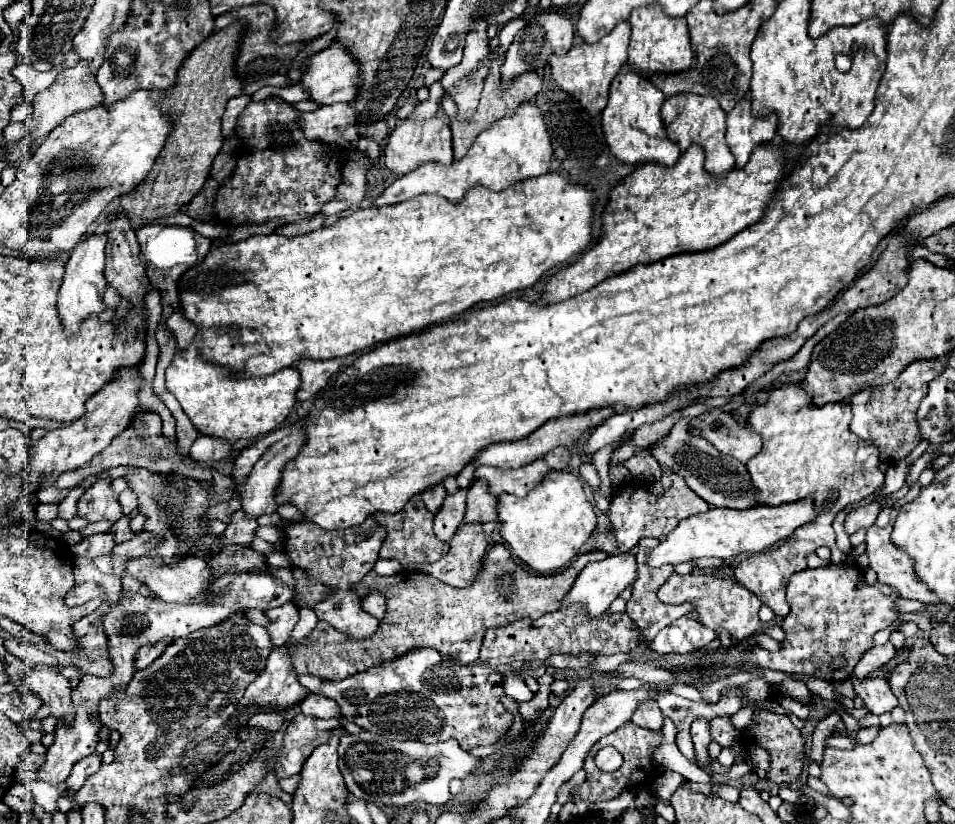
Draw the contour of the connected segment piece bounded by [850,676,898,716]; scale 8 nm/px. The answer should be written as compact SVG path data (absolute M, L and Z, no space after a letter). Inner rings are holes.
M850 678L852 684L854 684L854 690L856 694L864 700L866 708L880 716L884 712L890 712L892 708L898 706L898 700L896 696L892 694L888 682L884 678L866 678L866 680L858 680L858 678Z

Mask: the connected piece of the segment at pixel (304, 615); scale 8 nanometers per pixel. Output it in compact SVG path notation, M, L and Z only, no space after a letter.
M302 608L300 610L300 620L298 620L298 624L296 624L296 628L292 630L292 636L290 636L290 644L296 644L296 642L300 642L302 638L306 638L312 630L314 630L314 626L316 626L316 614L312 612L312 610L306 610L306 608Z

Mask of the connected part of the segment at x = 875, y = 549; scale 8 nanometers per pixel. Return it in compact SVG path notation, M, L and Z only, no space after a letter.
M892 524L886 528L870 526L866 534L866 554L870 558L870 568L878 574L878 580L896 588L902 598L914 598L924 604L938 604L936 594L928 590L926 584L916 580L916 568L912 568L912 558L900 552L892 544Z

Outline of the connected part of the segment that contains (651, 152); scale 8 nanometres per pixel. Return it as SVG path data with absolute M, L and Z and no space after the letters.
M620 72L610 84L610 98L602 112L602 132L606 144L620 162L626 164L662 164L672 166L680 158L680 148L668 140L660 118L660 108L666 96L644 76L634 72Z

